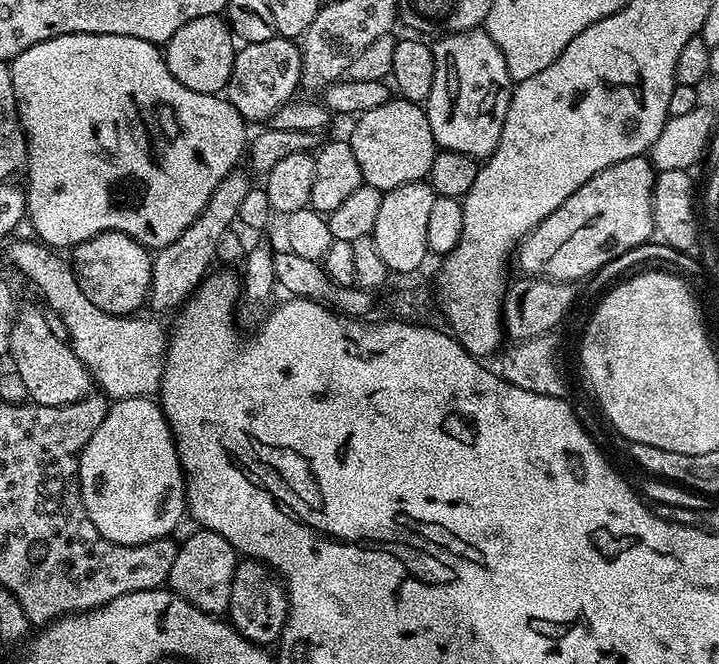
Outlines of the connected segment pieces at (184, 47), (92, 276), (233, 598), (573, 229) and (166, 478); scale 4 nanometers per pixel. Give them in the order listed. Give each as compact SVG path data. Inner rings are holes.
M220 16L196 18L186 23L164 46L168 69L178 82L198 93L221 93L228 85L233 70L236 40L231 29Z
M103 232L86 242L76 245L70 256L70 263L76 269L76 281L82 286L82 294L98 306L98 310L106 310L115 316L131 316L145 307L148 290L152 286L152 256L149 249L121 232Z
M244 558L237 563L226 616L236 632L252 644L272 646L279 641L288 617L288 593L280 577L263 560Z
M647 155L626 158L590 178L554 214L547 216L534 231L525 236L518 245L518 260L525 277L543 278L546 280L563 280L565 282L583 281L592 273L606 266L614 258L626 254L626 250L634 250L634 246L642 246L653 239L656 227L652 213L652 195L658 173Z
M135 396L109 403L106 418L102 418L102 426L94 430L94 438L86 442L80 455L80 497L98 534L110 542L134 546L173 535L172 531L179 526L180 519L186 516L184 471L164 409L155 399Z

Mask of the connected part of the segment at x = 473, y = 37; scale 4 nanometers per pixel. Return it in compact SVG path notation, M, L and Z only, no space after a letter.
M480 28L441 37L432 44L434 86L430 86L426 101L434 142L445 152L487 158L500 144L514 87L510 70L506 70L506 58L502 58L494 38Z

